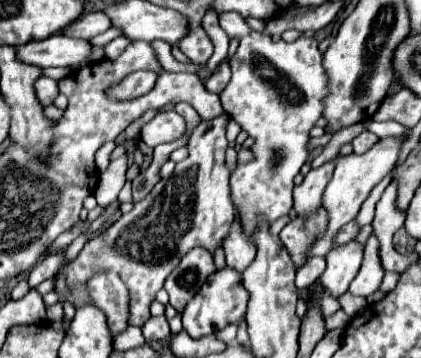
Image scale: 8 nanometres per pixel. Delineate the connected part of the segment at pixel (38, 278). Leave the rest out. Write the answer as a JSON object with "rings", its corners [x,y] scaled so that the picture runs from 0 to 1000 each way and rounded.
{"rings":[[[150,709],[140,715],[112,715],[102,732],[93,732],[64,771],[64,788],[74,804],[83,804],[88,793],[97,793],[102,782],[112,777],[126,777],[145,743],[145,726],[150,726]]]}

